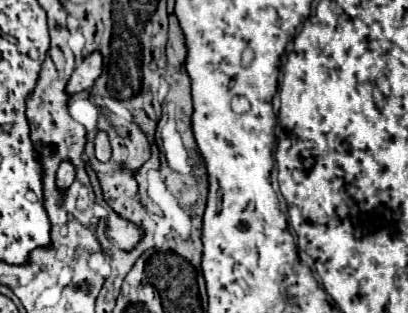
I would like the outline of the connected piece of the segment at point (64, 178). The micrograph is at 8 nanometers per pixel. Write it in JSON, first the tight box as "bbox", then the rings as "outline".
{"bbox":[55,161,75,191],"outline":[[[63,161],[61,167],[57,169],[57,179],[55,179],[57,189],[59,189],[59,191],[67,191],[67,187],[73,183],[73,179],[75,179],[75,169],[73,169],[73,165],[67,163],[67,161]]]}

